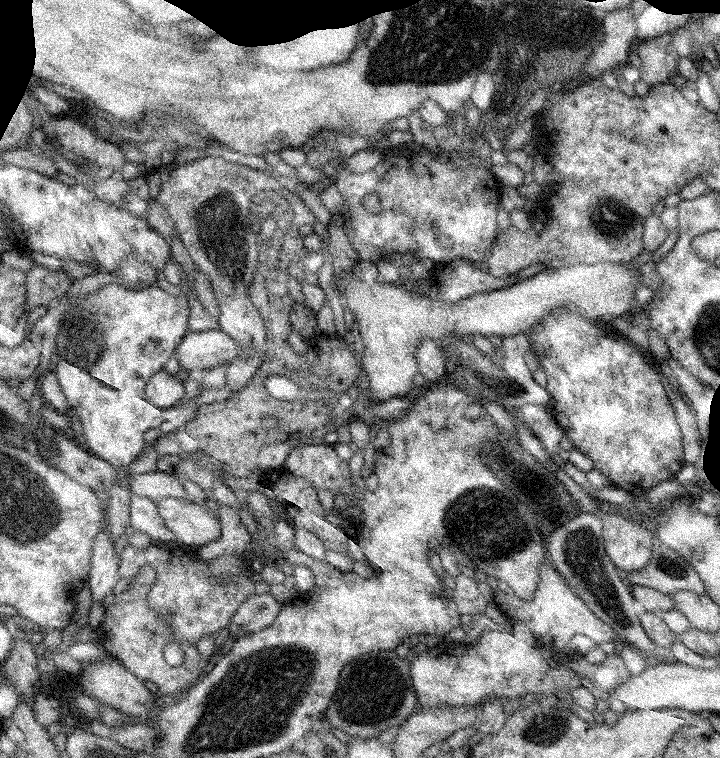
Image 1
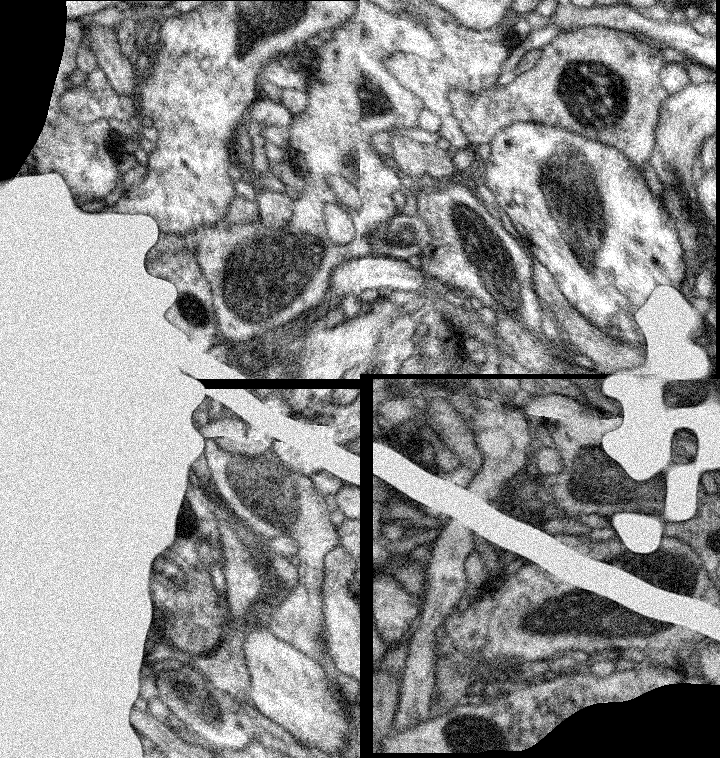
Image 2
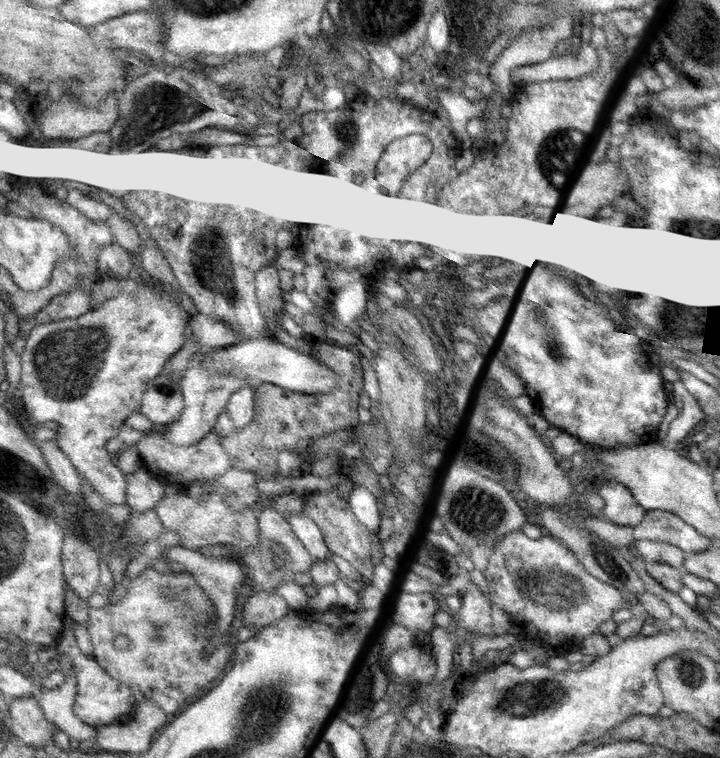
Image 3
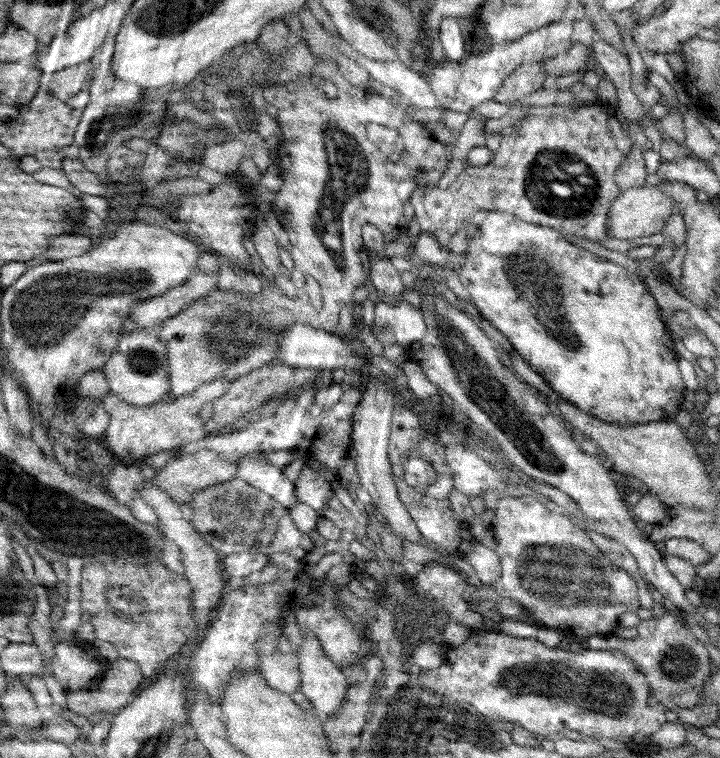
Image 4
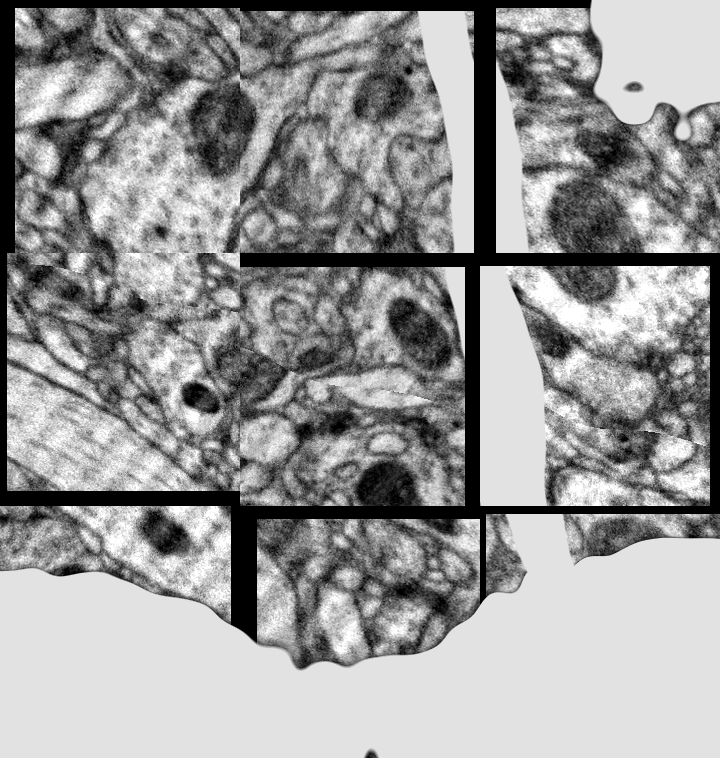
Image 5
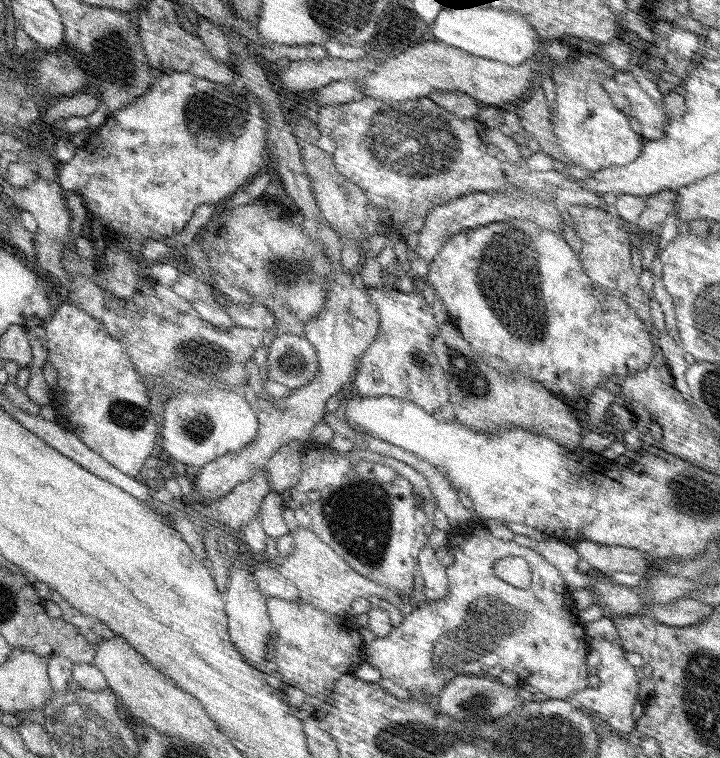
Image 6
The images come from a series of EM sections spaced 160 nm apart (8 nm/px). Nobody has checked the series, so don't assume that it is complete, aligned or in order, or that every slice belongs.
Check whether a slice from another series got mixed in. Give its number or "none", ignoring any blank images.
none

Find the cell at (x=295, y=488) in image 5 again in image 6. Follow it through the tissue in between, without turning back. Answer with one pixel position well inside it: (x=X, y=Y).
(x=284, y=470)

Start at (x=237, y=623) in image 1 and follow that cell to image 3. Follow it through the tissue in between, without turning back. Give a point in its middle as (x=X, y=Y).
(x=263, y=608)

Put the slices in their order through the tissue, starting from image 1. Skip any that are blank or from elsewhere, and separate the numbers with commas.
1, 3, 4, 2, 5, 6

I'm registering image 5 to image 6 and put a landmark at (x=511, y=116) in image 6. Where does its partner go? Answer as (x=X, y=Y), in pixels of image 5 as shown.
(x=551, y=46)

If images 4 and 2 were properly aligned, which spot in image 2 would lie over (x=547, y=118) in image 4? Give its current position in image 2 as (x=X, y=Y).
(x=580, y=23)

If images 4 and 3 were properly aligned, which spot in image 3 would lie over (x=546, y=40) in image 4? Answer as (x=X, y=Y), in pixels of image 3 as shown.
(x=548, y=13)

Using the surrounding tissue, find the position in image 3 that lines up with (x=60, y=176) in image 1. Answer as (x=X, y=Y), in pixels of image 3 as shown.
(x=41, y=215)

